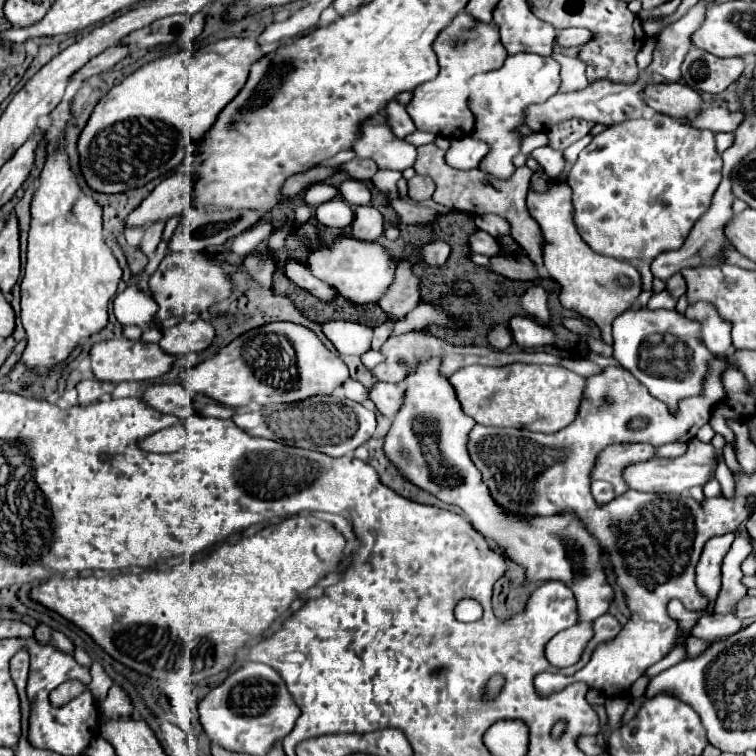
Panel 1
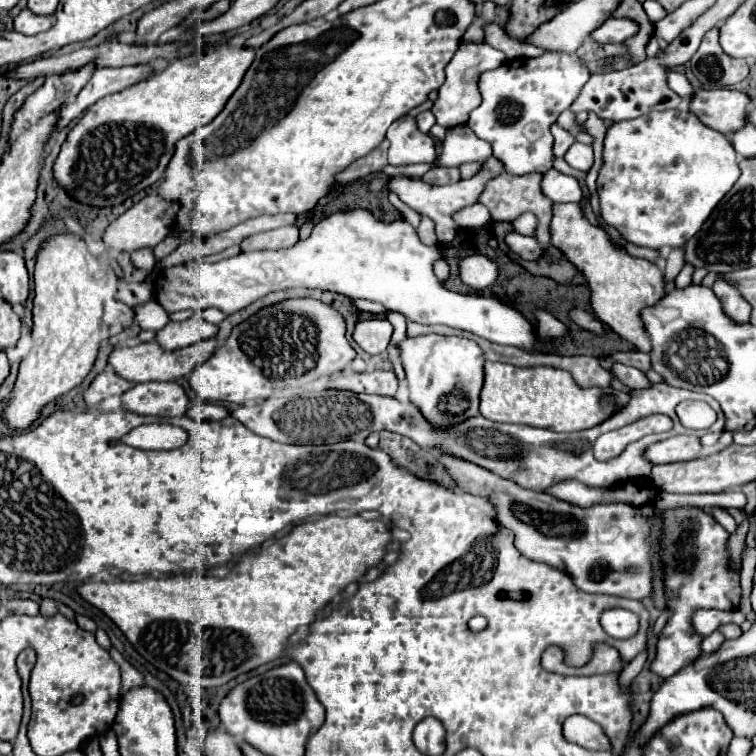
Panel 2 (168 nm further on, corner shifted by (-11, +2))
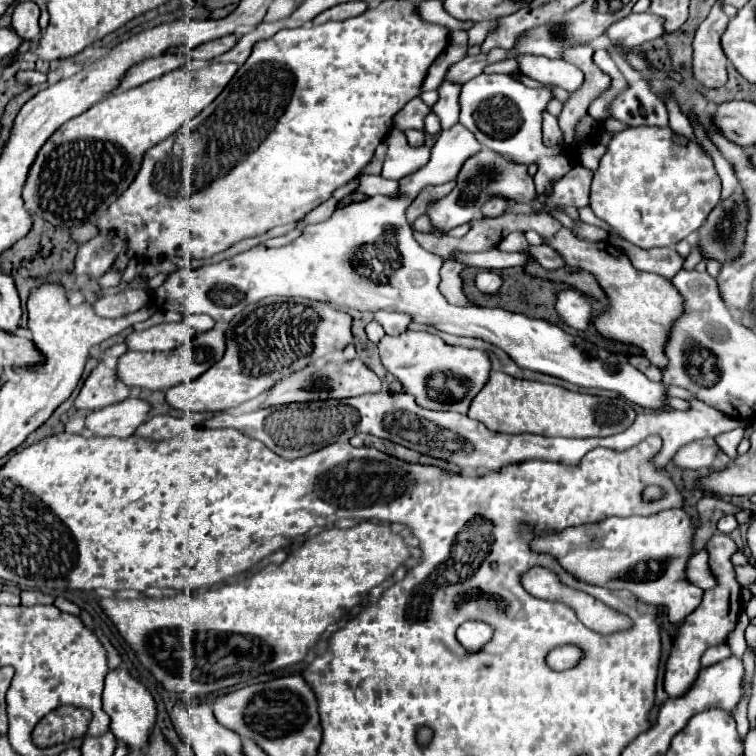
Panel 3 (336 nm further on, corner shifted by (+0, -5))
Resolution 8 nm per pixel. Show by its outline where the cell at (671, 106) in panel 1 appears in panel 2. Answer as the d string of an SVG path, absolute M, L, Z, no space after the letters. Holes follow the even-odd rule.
M702 89L692 97L688 107L704 125L724 133L726 137L732 137L734 131L738 131L746 125L746 117L748 117L748 111L752 107L752 99L744 91L734 91L734 89L710 89L710 91L706 91L706 89Z

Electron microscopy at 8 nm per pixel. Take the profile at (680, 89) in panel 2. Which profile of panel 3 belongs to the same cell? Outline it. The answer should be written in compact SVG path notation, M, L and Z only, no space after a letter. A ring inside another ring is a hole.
M665 96L665 102L669 104L669 108L667 108L667 112L669 112L669 128L673 128L673 130L679 132L679 134L685 134L685 136L695 138L695 136L693 136L693 130L691 130L691 126L689 126L689 120L687 120L687 116L681 112L679 104L677 104L671 96Z

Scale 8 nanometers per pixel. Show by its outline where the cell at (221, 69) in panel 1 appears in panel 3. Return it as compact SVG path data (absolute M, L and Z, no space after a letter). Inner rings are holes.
M211 62L203 68L187 64L139 88L119 92L119 96L107 96L71 118L39 150L23 188L25 206L53 226L71 228L105 214L135 180L145 152L207 108L229 84L237 68L237 64L223 62Z

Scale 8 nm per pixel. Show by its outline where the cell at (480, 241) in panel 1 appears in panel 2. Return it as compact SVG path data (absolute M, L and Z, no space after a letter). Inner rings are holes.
M508 233L506 243L508 243L508 247L510 247L514 253L518 253L520 257L530 259L530 261L536 261L536 259L540 259L540 257L546 253L546 247L540 245L536 237L526 237L526 235L518 235L518 233Z

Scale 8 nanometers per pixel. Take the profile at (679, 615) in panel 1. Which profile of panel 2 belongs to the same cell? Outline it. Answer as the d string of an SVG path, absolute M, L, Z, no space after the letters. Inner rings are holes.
M698 609L692 617L692 623L694 623L694 629L702 635L702 637L708 637L712 631L716 631L720 625L726 625L726 623L736 623L736 625L742 625L746 621L746 615L738 609L734 611L704 611L704 609Z

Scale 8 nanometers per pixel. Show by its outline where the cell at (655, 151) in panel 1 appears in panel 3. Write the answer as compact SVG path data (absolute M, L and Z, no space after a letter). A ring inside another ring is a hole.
M629 126L623 132L615 132L607 144L607 152L603 154L599 168L595 170L591 184L591 210L597 218L605 220L621 238L639 246L639 248L657 248L669 246L673 248L677 242L685 240L691 232L695 232L707 214L715 208L721 198L721 180L717 176L715 164L711 156L691 138L673 132L671 128L649 128L649 126ZM677 194L687 194L689 202L685 208L675 210L671 206Z

